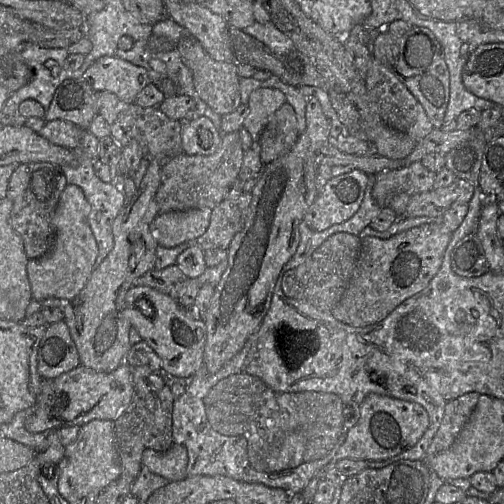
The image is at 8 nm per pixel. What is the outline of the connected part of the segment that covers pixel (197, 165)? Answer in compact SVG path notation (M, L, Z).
M239 131L222 134L219 149L211 155L191 155L185 152L166 160L161 169L161 183L155 200L160 213L196 208L213 209L222 202L238 178L244 150Z

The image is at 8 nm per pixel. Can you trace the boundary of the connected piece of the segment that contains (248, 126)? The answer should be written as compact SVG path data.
M258 88L248 99L248 115L244 119L245 128L254 141L259 141L271 116L286 102L285 94L275 88Z

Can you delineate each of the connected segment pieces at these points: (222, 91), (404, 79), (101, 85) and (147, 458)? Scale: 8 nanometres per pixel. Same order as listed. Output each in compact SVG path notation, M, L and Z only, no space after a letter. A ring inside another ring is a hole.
M185 37L179 41L175 48L179 51L182 62L191 70L193 85L197 96L207 106L219 115L235 111L241 104L240 78L237 74L237 65L213 59L199 42L192 37Z
M413 26L404 35L379 31L373 41L373 58L378 59L407 87L421 104L434 129L441 129L449 102L450 78L441 45L433 32Z
M114 56L98 59L82 78L94 91L110 92L127 103L135 103L137 94L152 83L145 68Z
M173 444L166 452L145 449L142 465L169 482L182 481L187 475L188 454L183 445Z

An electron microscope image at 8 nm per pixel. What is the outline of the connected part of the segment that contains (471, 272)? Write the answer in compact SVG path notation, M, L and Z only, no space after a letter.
M471 233L459 240L452 253L450 266L455 274L465 278L478 277L489 272L489 264L477 233Z

